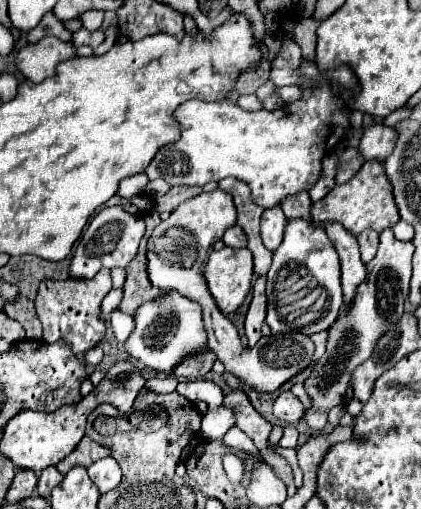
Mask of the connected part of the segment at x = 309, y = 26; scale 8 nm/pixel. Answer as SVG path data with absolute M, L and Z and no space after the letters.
M300 20L296 30L294 30L294 42L302 48L304 58L314 58L316 52L316 28L320 26L322 20Z

